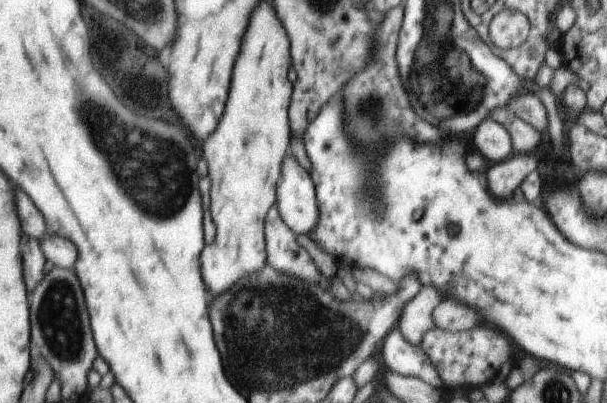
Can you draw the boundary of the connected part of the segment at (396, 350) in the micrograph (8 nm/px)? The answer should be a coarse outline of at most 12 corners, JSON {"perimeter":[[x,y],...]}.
{"perimeter":[[395,328],[377,355],[382,367],[443,387],[422,347]]}

